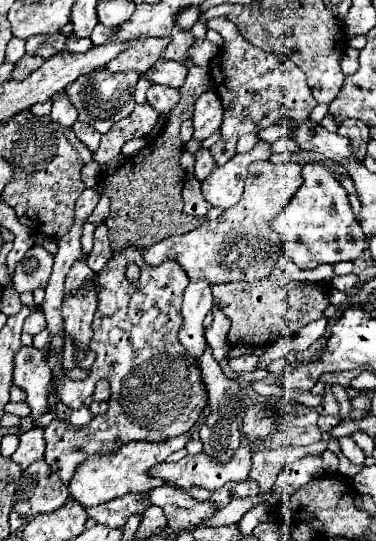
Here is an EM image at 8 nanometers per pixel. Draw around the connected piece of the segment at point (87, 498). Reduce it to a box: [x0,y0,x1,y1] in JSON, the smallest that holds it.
[67,434,189,508]

